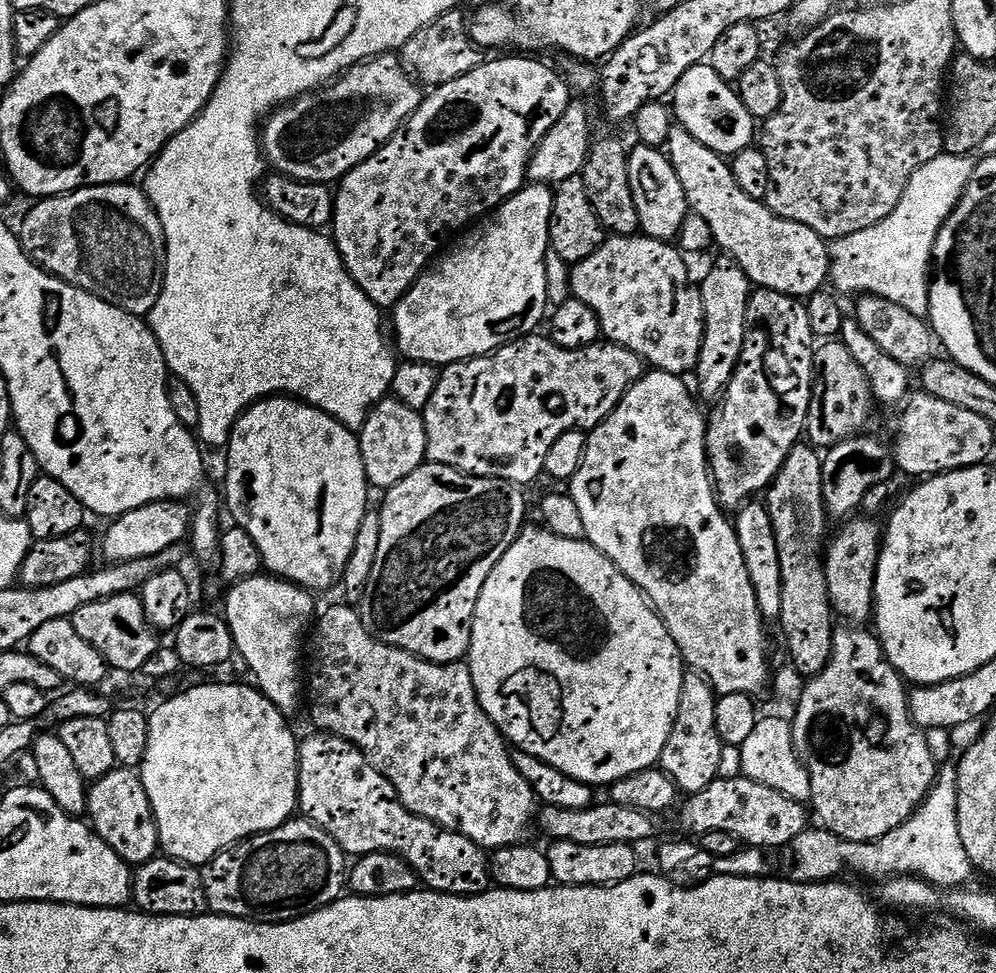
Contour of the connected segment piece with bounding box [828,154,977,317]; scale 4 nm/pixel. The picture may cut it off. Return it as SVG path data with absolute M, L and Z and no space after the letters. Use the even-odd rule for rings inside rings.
M942 154L938 158L926 162L926 166L914 170L910 182L906 182L906 190L902 194L898 206L894 206L894 210L886 218L882 218L882 222L878 222L866 230L858 230L858 234L850 234L831 241L828 250L828 257L832 260L831 287L837 293L856 292L855 294L886 298L886 302L894 302L894 306L902 306L902 310L910 310L910 314L927 317L930 269L934 264L932 259L934 242L938 238L946 218L950 218L950 214L958 206L970 178L974 174L977 161L972 159L971 155L949 156Z

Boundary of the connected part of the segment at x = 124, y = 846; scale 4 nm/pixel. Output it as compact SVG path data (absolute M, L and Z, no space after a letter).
M117 766L110 774L95 781L88 789L86 816L96 835L103 838L129 866L157 859L161 851L160 835L139 771Z

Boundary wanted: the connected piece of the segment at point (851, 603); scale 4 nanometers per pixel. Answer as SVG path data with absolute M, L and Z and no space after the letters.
M852 518L843 525L844 528L832 540L832 545L827 545L826 555L823 557L824 573L828 583L828 597L832 600L832 607L837 617L845 616L845 621L860 626L864 619L871 617L874 612L872 599L874 598L874 582L876 581L876 567L880 557L880 546L882 543L881 525L876 525L872 520L856 520Z

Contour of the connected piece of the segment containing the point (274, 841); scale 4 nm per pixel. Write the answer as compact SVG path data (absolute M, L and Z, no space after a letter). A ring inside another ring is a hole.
M293 818L274 830L249 836L224 849L203 865L200 877L208 907L215 915L281 924L341 899L346 888L344 860L346 854L330 834L310 820Z

